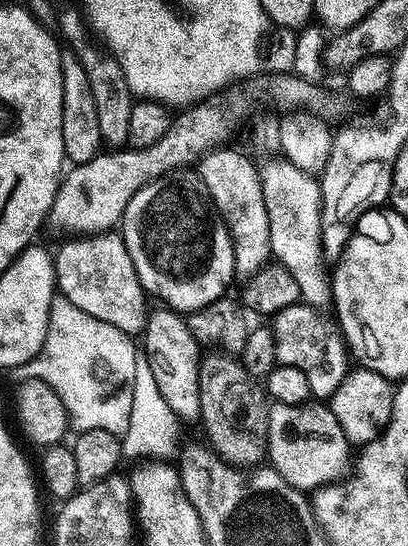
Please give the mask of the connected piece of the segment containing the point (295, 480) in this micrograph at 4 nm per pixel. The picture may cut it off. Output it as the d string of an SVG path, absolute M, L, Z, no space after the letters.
M325 403L270 404L267 439L268 464L283 479L287 479L291 487L302 491L312 491L323 485L340 482L346 476L345 468L348 465L350 468L351 465L351 442L347 439L343 427L339 427L339 419L335 419L335 415Z

